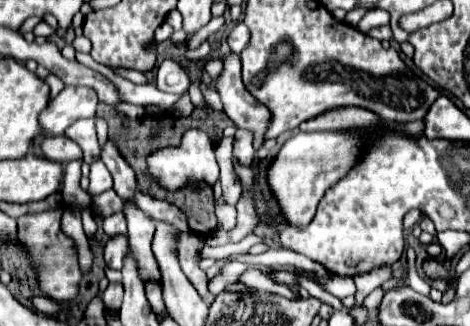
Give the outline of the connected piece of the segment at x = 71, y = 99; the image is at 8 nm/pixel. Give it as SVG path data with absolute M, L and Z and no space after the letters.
M63 87L63 91L49 101L47 109L39 115L39 127L43 133L31 143L31 149L39 149L41 139L49 135L61 135L79 119L93 119L97 109L97 95L91 87Z

